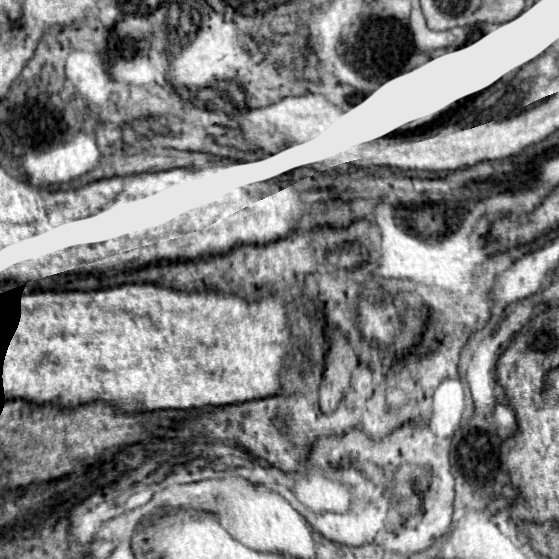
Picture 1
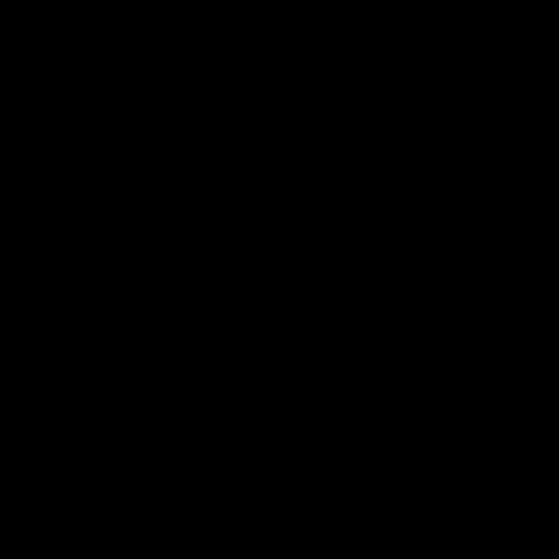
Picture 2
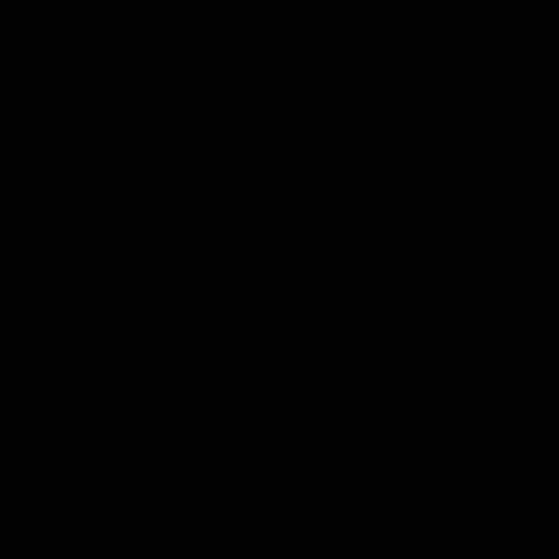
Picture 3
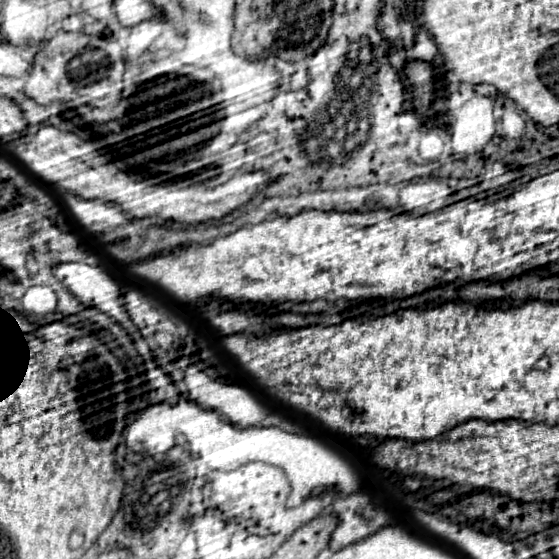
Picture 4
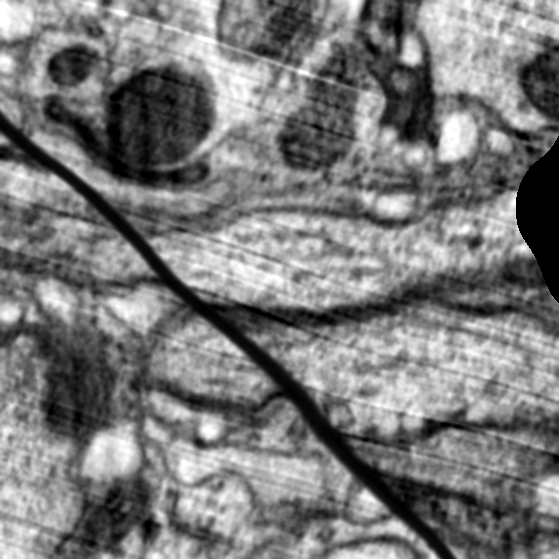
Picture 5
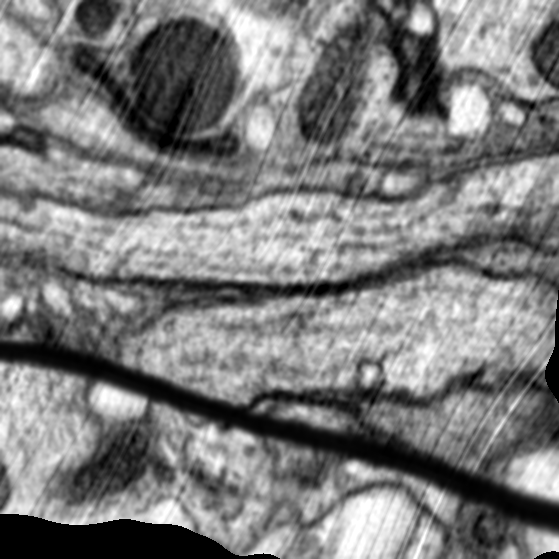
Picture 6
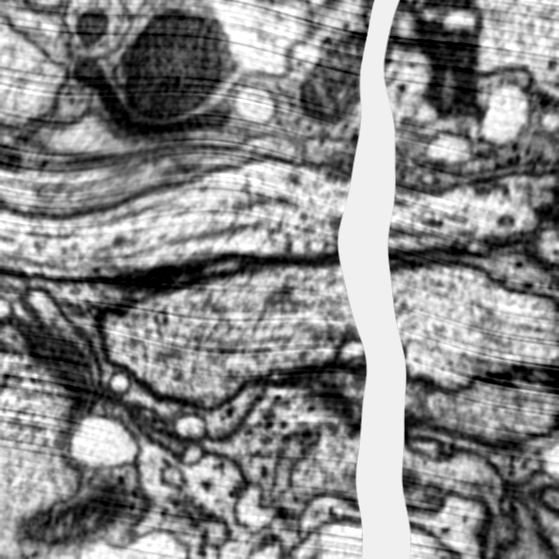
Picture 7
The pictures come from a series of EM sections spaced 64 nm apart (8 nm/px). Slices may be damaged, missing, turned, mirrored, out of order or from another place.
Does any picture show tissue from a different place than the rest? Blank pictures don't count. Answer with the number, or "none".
none

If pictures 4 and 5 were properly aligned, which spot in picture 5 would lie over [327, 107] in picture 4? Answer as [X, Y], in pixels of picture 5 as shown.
[312, 112]

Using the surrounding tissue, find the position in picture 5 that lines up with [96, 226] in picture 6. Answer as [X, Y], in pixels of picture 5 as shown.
[97, 232]

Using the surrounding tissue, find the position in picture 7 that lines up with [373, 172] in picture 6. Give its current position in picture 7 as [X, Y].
[412, 164]

